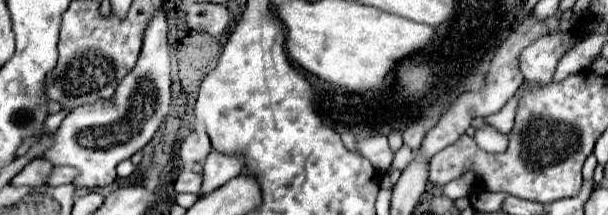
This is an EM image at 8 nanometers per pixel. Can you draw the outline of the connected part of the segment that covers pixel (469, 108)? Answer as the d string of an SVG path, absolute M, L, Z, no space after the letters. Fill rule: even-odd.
M526 17L518 29L498 47L498 51L496 51L496 55L494 55L492 63L490 63L484 89L474 91L474 93L464 93L460 99L456 99L454 105L440 117L440 121L424 135L418 153L420 153L422 157L426 157L426 159L432 159L438 151L442 151L444 147L456 143L458 137L470 127L470 121L472 121L474 117L486 117L486 115L498 113L498 111L506 105L506 101L516 93L516 89L524 83L522 71L520 71L520 67L518 67L518 57L520 57L522 49L528 47L528 45L530 45L532 41L536 41L538 37L544 37L544 35L548 35L548 29L546 29L546 25L544 25L544 19Z

